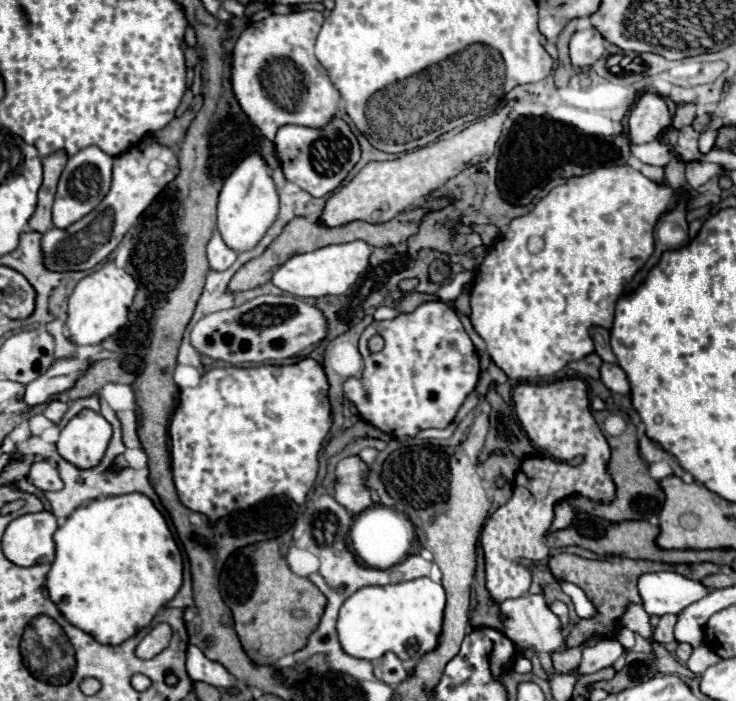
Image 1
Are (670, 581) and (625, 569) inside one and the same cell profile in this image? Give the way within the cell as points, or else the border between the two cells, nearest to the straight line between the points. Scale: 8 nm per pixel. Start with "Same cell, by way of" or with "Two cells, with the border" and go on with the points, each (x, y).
Two cells, with the border (640, 603), (641, 597), (637, 583), (643, 574), (673, 571), (678, 572), (681, 576), (685, 576), (685, 578), (701, 581)

